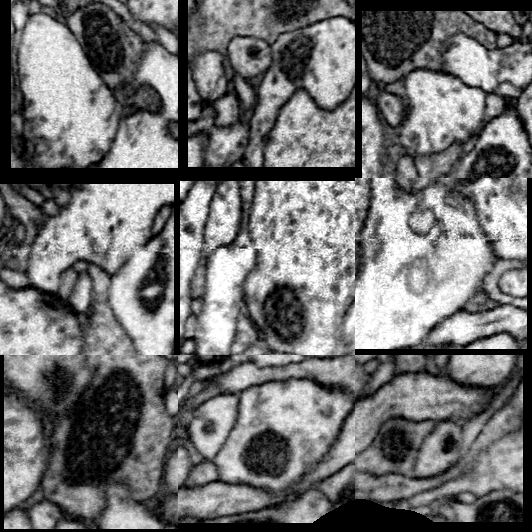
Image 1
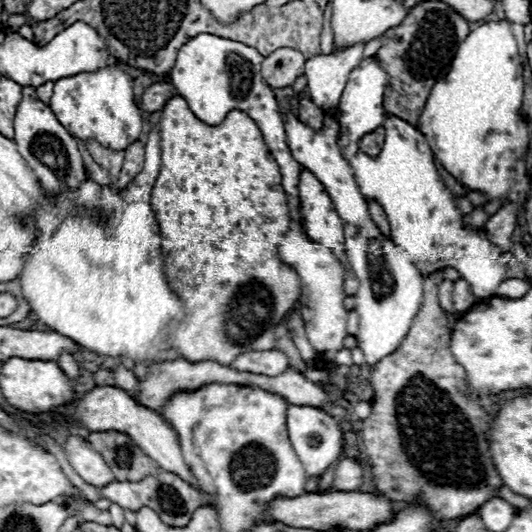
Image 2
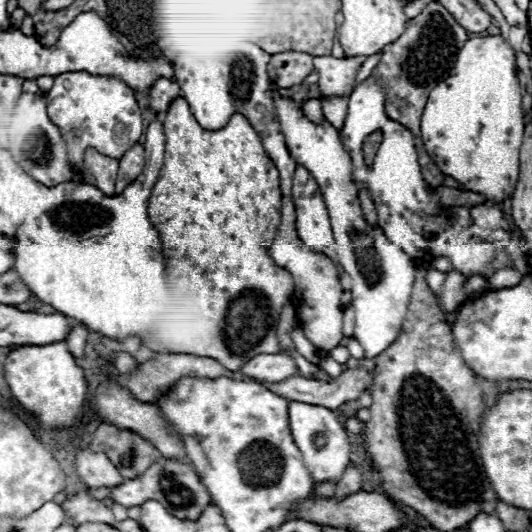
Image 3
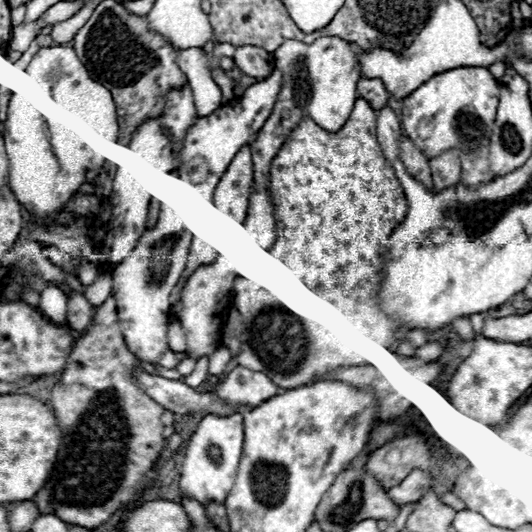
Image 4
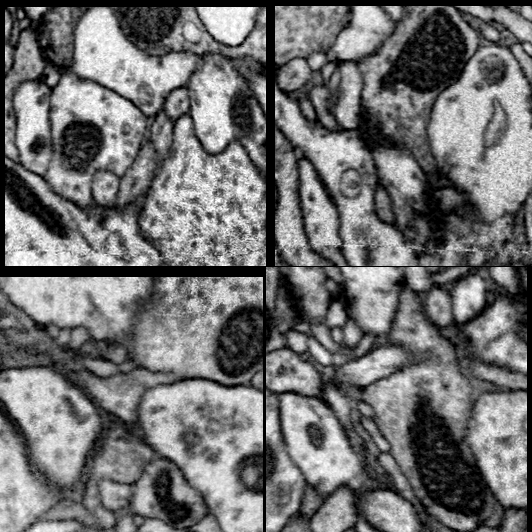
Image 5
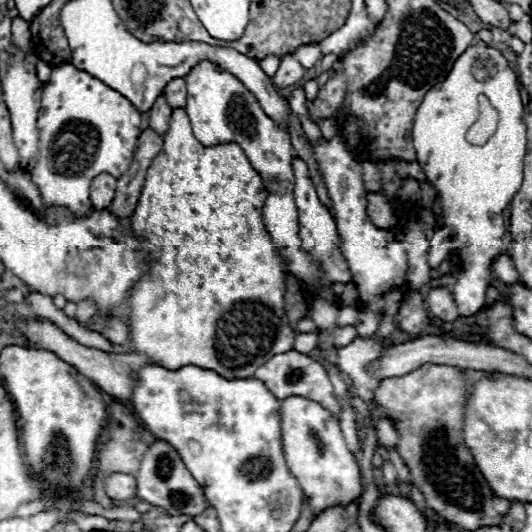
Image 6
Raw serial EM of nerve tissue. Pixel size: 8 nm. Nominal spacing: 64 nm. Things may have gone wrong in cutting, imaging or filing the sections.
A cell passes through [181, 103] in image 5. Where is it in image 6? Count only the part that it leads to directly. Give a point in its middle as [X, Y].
[175, 93]

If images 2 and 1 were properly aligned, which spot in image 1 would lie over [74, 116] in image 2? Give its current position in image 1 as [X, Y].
[467, 126]

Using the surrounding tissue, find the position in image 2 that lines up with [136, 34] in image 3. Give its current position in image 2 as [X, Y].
[135, 39]

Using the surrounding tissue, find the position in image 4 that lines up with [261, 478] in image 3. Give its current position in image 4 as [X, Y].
[268, 495]

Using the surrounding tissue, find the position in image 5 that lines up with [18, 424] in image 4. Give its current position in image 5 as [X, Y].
[513, 427]

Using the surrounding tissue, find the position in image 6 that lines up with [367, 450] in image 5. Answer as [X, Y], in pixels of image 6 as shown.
[368, 455]

